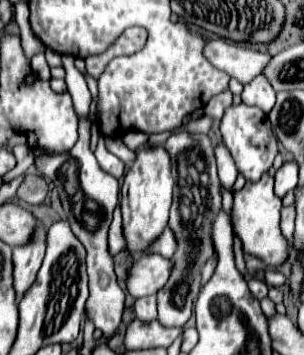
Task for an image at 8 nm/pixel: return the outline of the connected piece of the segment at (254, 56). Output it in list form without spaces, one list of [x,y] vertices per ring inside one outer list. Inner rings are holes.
[[[208,39],[204,43],[204,57],[220,71],[238,79],[240,83],[248,83],[256,75],[262,73],[262,67],[270,61],[268,53],[248,49],[240,43],[230,43],[228,39]]]

